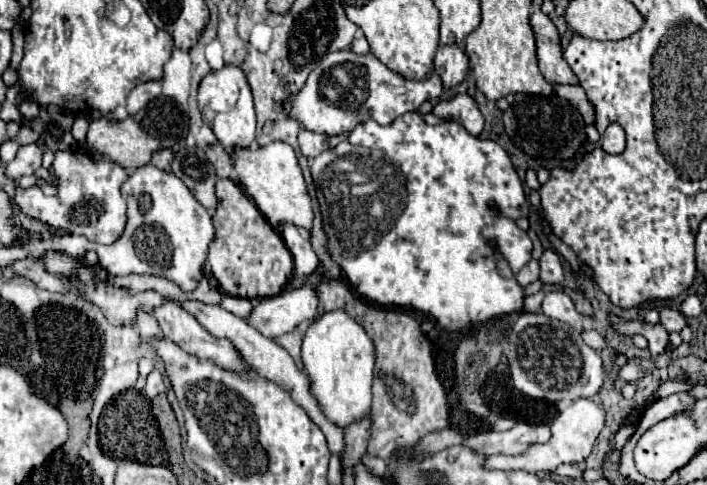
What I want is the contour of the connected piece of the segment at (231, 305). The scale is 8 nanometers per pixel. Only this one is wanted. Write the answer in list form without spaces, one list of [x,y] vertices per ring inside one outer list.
[[[223,296],[223,302],[221,302],[221,306],[227,310],[227,312],[231,312],[231,314],[235,314],[235,316],[239,316],[239,318],[249,318],[251,316],[251,312],[253,312],[253,302],[251,300],[247,300],[247,298],[231,298],[231,296]]]

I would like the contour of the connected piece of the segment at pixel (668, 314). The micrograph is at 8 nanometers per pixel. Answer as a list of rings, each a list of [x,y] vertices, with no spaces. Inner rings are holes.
[[[663,308],[661,310],[661,324],[669,330],[669,332],[681,332],[687,326],[685,316],[679,310],[673,308]]]

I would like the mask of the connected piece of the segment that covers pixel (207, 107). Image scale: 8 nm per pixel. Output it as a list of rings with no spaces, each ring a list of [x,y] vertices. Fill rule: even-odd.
[[[223,66],[219,72],[209,72],[199,84],[199,108],[203,114],[215,114],[211,120],[211,130],[223,144],[225,152],[231,156],[239,148],[249,148],[255,142],[255,110],[253,96],[245,74],[237,66]]]

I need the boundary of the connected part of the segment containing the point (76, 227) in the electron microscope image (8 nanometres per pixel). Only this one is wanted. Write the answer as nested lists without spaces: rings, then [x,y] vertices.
[[[69,150],[55,154],[53,172],[57,174],[59,180],[57,196],[45,196],[39,186],[33,188],[17,186],[13,200],[19,206],[19,210],[39,222],[63,228],[71,234],[81,234],[97,244],[117,242],[127,224],[127,212],[125,212],[127,208],[119,192],[121,184],[129,178],[127,170],[109,158],[95,160],[79,150]]]

